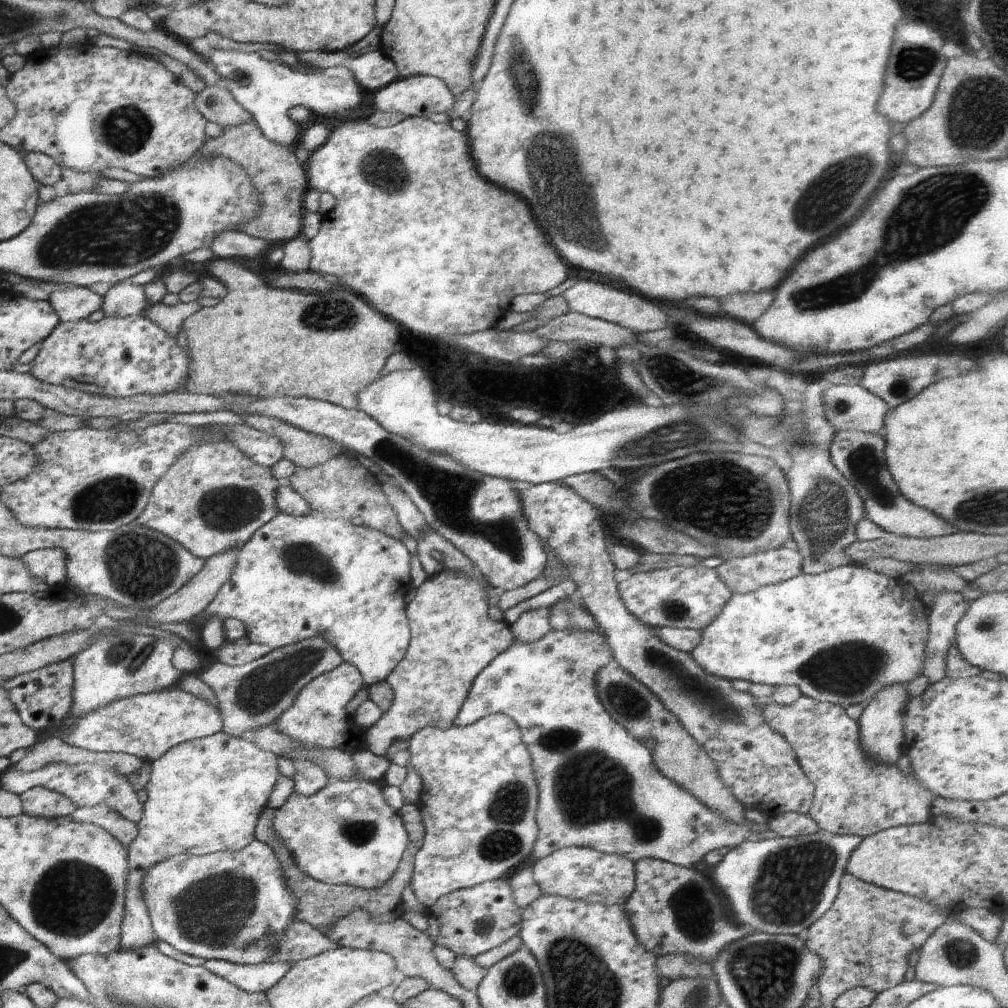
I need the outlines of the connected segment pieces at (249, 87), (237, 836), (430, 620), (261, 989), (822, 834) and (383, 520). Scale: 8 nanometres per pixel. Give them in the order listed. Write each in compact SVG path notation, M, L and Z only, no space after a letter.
M213 48L204 58L219 76L226 79L225 88L252 116L262 134L268 140L292 150L292 144L298 140L299 133L299 127L288 116L292 108L299 105L318 116L342 116L356 110L365 96L362 86L357 84L354 75L346 66L329 67L324 71L305 74L273 61L268 54L226 51L219 48Z
M224 731L217 732L206 738L186 741L182 744L173 746L168 752L165 752L159 759L149 762L149 780L147 783L147 797L143 802L143 819L137 822L137 837L128 845L129 850L129 878L128 888L125 891L126 900L126 916L123 922L123 942L120 943L122 949L136 950L148 947L156 943L155 931L151 927L151 920L147 911L147 906L143 901L143 878L147 874L147 870L153 867L157 862L165 858L176 856L177 854L188 853L189 855L209 855L218 851L239 851L241 848L248 846L255 839L255 826L259 812L267 806L268 795L273 791L275 780L279 774L278 757L258 748L252 741L242 739L226 734Z
M443 564L443 570L427 577L417 588L416 596L406 604L406 614L411 637L405 657L385 678L390 684L394 699L388 711L368 729L367 750L378 756L385 756L386 750L397 741L408 741L423 728L452 728L457 714L466 700L476 675L488 666L500 653L511 647L511 627L504 620L494 620L488 614L486 580L469 579L464 573L449 569Z
M208 959L203 964L210 972L251 993L265 993L272 988L292 963L264 961L257 965L241 965L226 961Z
M822 830L799 837L748 839L732 847L732 850L711 869L710 876L713 882L724 890L732 904L730 907L736 922L738 920L752 927L756 933L796 936L804 928L808 929L832 906L848 859L862 839L858 835L835 835Z
M340 454L312 468L296 467L296 472L285 482L304 498L314 512L318 511L328 518L341 518L344 521L360 516L364 526L383 532L402 544L407 537L407 532L399 523L396 511L388 502L377 476L364 468L355 455Z

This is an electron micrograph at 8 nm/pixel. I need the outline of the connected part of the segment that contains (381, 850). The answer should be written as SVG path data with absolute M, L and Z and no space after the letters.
M330 779L324 788L316 791L312 796L304 795L293 791L293 793L286 799L286 802L273 812L272 824L275 834L278 835L284 843L286 849L291 852L296 866L314 880L328 883L331 885L352 885L363 889L378 889L384 887L392 878L393 872L397 869L398 861L402 858L405 848L408 846L409 836L404 828L399 810L389 807L382 796L382 789L372 781L356 780L353 781L339 781Z

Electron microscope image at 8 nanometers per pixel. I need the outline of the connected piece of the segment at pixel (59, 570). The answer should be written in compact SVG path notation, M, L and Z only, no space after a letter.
M36 549L27 552L21 560L36 581L43 581L50 587L64 584L66 555L63 550Z

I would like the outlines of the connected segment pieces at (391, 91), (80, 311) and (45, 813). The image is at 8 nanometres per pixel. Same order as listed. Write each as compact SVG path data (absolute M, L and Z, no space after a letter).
M430 75L397 78L375 93L374 104L378 110L425 119L434 112L450 111L455 101L455 93L446 83Z
M62 283L60 290L49 294L49 303L54 306L59 314L60 321L72 321L86 319L92 312L100 309L102 298L89 288Z
M34 787L20 796L23 812L33 817L55 819L78 810L77 804L64 793L44 787Z

